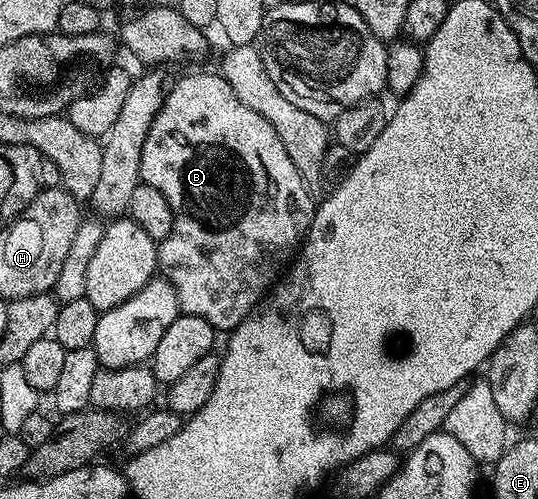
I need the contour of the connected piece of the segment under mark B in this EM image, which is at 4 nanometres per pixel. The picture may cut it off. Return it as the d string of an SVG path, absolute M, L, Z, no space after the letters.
M219 73L187 75L176 87L174 84L168 90L167 99L157 113L157 117L145 137L145 145L141 149L139 178L142 182L153 185L153 189L161 189L165 201L169 201L169 209L175 218L169 237L158 244L158 270L173 285L173 289L177 289L180 312L185 315L196 315L209 321L209 325L219 333L234 331L235 326L250 311L254 311L259 306L261 300L268 294L269 288L276 282L277 276L288 266L289 260L302 244L308 229L311 228L311 218L315 216L317 206L316 200L312 199L310 193L307 192L307 186L301 173L297 173L297 165L293 165L289 153L285 153L285 145L281 141L281 137L277 137L273 125L269 125L269 121L265 121L265 117L261 117L261 113L253 113L253 109L249 109L249 105L242 103L233 93L231 86L223 80L222 74Z

